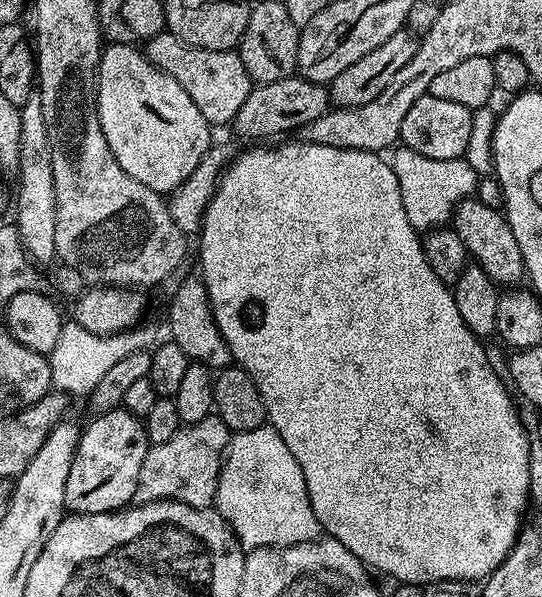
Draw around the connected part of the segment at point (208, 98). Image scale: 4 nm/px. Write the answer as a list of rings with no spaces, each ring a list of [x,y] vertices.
[[[157,32],[144,41],[143,51],[153,65],[175,78],[191,102],[199,106],[199,114],[210,126],[217,124],[232,125],[235,114],[239,114],[239,106],[247,102],[247,94],[253,89],[253,79],[247,74],[247,66],[243,66],[240,51],[207,50],[199,46],[191,46],[183,42],[174,32]]]

